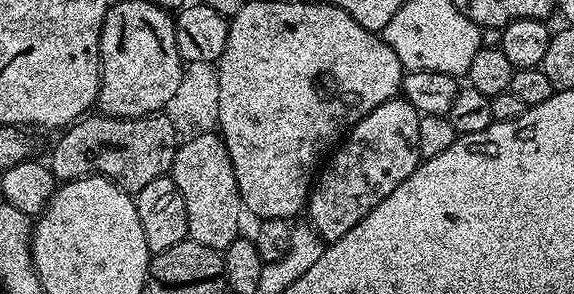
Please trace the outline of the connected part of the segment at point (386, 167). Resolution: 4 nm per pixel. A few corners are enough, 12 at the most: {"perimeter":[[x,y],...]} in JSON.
{"perimeter":[[402,96],[351,127],[305,207],[336,242],[456,137]]}

